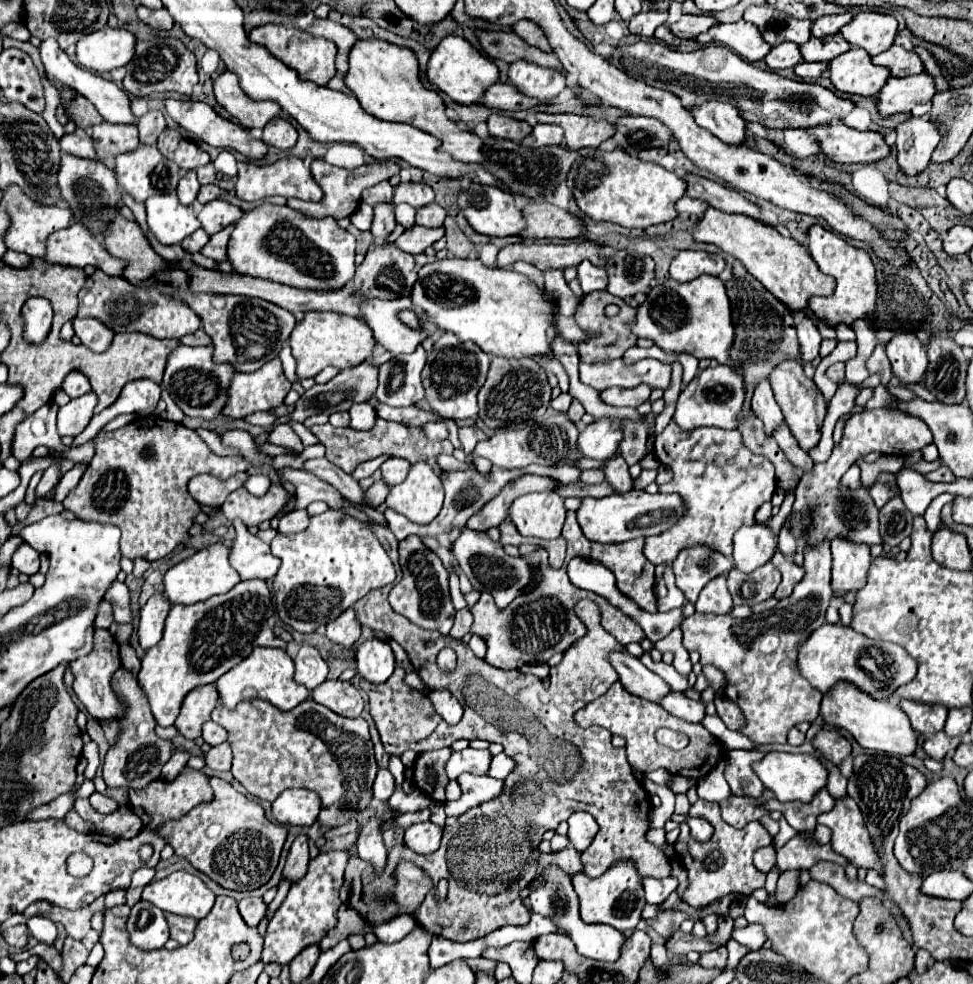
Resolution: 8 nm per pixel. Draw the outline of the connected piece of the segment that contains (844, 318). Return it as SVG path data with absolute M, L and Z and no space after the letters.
M821 225L811 227L809 231L809 253L815 259L817 267L825 273L831 275L837 281L837 289L831 297L813 297L809 303L809 309L827 323L829 327L837 327L839 323L853 325L857 319L865 319L873 323L877 319L877 277L875 277L875 267L871 263L871 257L863 249L851 247L843 237L835 235L833 231L823 229Z

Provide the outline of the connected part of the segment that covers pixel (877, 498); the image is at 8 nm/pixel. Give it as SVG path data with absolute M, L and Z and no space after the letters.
M875 483L875 485L869 489L869 493L871 493L875 505L881 509L889 499L893 499L893 497L899 495L899 489L897 489L897 487L891 487L891 485L887 485L887 483Z

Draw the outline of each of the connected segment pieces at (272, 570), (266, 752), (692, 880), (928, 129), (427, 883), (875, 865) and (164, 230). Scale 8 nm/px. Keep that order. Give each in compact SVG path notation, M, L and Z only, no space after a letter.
M235 519L233 526L236 531L235 543L231 549L231 565L241 575L243 581L247 579L271 579L277 575L279 559L271 555L269 545L263 543L259 537L251 535L240 519Z
M253 699L239 703L235 709L217 705L211 721L227 731L227 743L233 749L233 777L263 801L275 801L289 787L311 789L319 793L323 803L317 821L333 829L347 823L373 799L371 785L377 775L377 763L369 725L361 717L339 717L313 699L287 713L269 701Z
M697 801L691 807L689 815L699 815L705 817L715 833L709 841L699 843L691 837L687 823L681 823L681 833L679 839L675 843L675 851L681 859L681 863L687 869L687 877L689 877L689 887L683 893L683 901L695 909L705 909L709 905L713 905L715 901L731 895L731 893L739 893L745 897L751 897L751 893L755 889L765 887L765 873L757 871L753 865L753 853L765 845L771 845L773 839L771 835L765 831L765 827L759 821L753 821L749 825L745 825L743 829L735 829L731 825L727 825L721 819L721 811L717 803L709 803L709 801Z
M911 117L897 127L897 163L905 175L919 175L939 143L941 135L937 133L935 123L921 117Z
M399 861L395 869L395 889L391 891L391 901L399 905L399 915L415 915L425 895L433 889L431 877L411 861Z
M851 797L839 799L835 807L829 813L821 813L817 821L831 829L831 847L835 853L843 855L855 867L873 869L883 877L881 859L871 843L863 815Z
M175 193L153 195L145 201L147 225L163 245L177 245L201 227L193 207L181 205Z

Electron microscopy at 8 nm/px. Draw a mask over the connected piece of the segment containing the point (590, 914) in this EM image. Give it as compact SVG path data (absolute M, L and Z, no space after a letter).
M619 861L605 875L597 879L579 873L573 877L573 887L575 893L579 895L581 917L585 923L605 923L615 927L617 931L627 931L637 927L641 919L641 909L645 905L645 897L643 897L641 877L637 875L633 861Z

